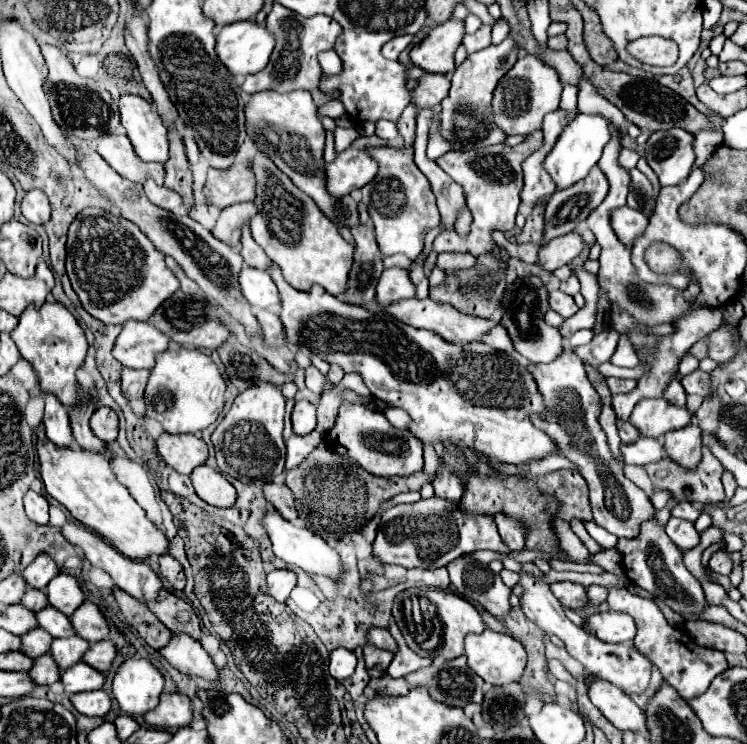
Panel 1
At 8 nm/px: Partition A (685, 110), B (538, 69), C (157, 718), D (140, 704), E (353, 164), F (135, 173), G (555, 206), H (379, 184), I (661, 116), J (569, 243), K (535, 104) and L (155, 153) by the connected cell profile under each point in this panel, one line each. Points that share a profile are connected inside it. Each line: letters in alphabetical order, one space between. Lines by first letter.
A I
B K
C
D
E
F
G
H
J
L

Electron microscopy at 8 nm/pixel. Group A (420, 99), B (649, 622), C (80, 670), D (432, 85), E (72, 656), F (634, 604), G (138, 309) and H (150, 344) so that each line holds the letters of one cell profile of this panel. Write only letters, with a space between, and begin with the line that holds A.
A D
B F
C
E
G
H

